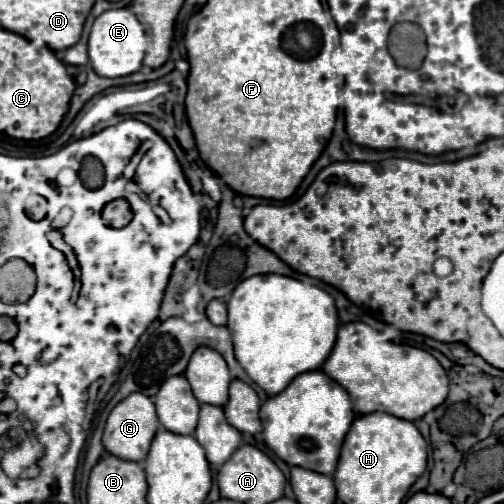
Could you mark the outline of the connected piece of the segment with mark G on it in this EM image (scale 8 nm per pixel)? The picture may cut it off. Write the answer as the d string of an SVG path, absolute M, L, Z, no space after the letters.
M133 392L131 396L121 400L111 410L107 424L105 424L105 432L103 432L103 446L109 454L113 454L121 460L141 462L141 460L145 460L145 456L149 452L149 444L151 444L157 428L159 428L159 420L155 414L155 404L145 394Z

